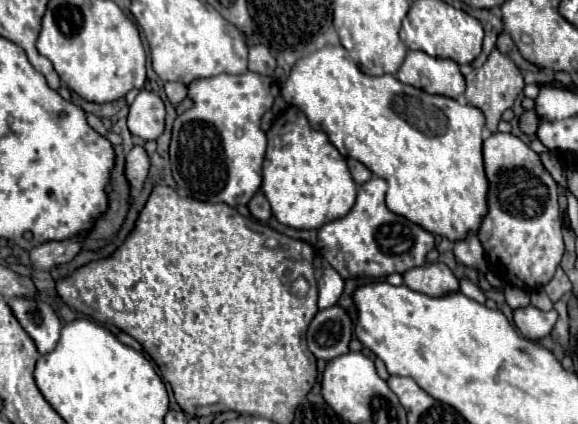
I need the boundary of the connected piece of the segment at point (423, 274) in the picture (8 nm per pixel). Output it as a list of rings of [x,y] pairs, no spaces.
[[[442,262],[412,268],[410,272],[404,274],[404,284],[414,292],[420,292],[420,294],[426,294],[432,298],[448,296],[448,294],[460,290],[458,278]]]

